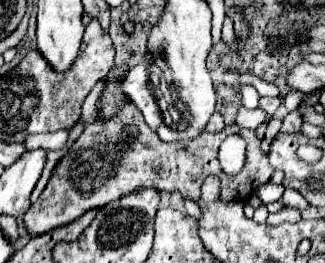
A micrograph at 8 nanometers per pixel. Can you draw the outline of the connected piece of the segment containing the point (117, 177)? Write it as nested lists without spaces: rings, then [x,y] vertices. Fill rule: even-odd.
[[[127,103],[125,111],[121,111],[117,119],[109,119],[109,123],[97,123],[95,119],[85,127],[83,135],[55,167],[41,197],[25,213],[23,223],[29,237],[37,237],[73,223],[93,207],[103,207],[127,195],[129,191],[143,187],[153,187],[167,193],[179,191],[197,201],[199,187],[211,173],[221,179],[221,201],[243,201],[269,181],[273,167],[269,165],[267,155],[261,151],[261,139],[257,139],[253,131],[241,129],[239,125],[229,125],[219,133],[203,133],[195,139],[189,139],[189,145],[163,143],[157,139],[157,135],[153,135],[153,131],[149,131],[141,111],[137,111],[133,103]],[[229,135],[241,135],[247,143],[245,165],[237,175],[225,175],[217,159],[219,145]]]

